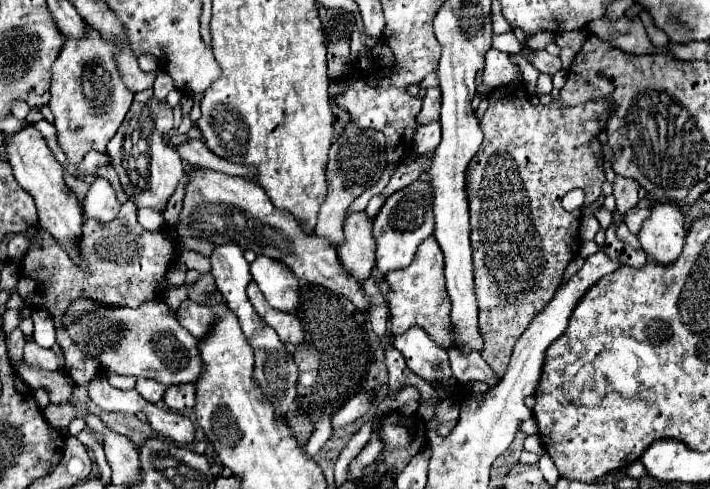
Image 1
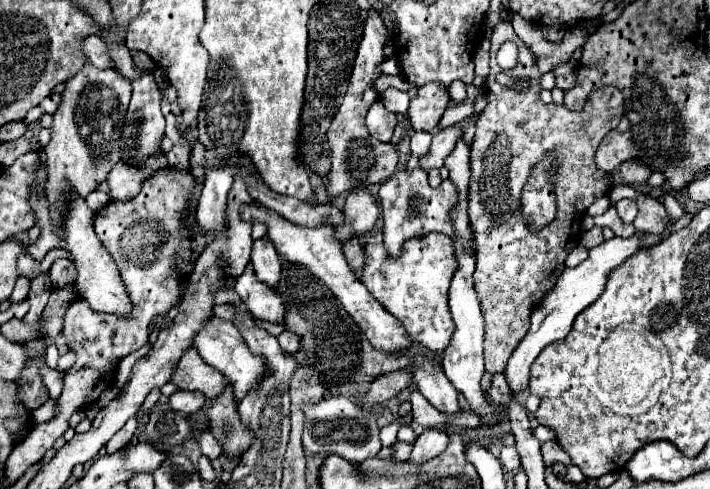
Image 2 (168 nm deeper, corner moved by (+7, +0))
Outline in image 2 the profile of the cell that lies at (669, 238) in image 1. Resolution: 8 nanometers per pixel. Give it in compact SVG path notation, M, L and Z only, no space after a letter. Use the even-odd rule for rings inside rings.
M638 193L636 203L638 203L638 215L634 219L636 233L662 235L668 229L668 225L672 225L674 219L668 215L668 211L664 209L664 205L660 201L650 199L644 193Z

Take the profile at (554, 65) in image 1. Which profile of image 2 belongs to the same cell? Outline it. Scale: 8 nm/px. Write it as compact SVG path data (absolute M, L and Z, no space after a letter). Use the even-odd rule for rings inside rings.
M566 61L562 65L556 65L552 69L554 77L556 77L556 87L560 87L562 91L568 89L568 85L574 85L574 79L576 79L576 65L572 61Z

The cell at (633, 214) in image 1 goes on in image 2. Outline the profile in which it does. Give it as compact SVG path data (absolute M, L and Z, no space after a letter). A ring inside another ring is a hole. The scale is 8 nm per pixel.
M620 199L614 207L616 207L616 211L624 223L632 223L636 213L638 213L638 205L632 199Z

